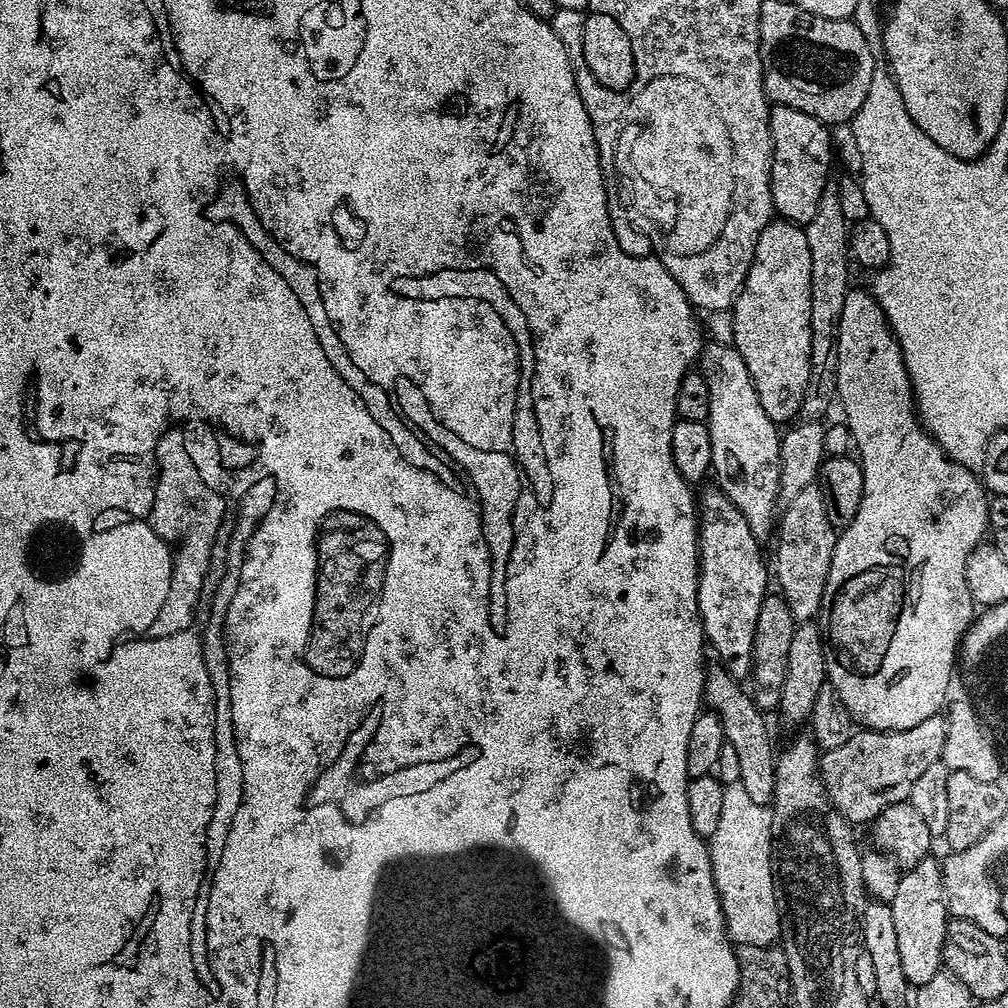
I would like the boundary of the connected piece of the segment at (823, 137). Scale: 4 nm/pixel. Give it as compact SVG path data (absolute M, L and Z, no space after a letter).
M772 104L768 117L772 139L772 207L779 219L807 226L814 214L818 214L822 194L830 184L828 171L832 168L832 136L828 133L831 132L829 125L785 104Z

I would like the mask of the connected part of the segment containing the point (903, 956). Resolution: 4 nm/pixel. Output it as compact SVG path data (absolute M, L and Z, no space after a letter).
M929 858L907 869L901 875L891 905L902 974L906 974L912 986L930 982L934 974L942 971L944 943L950 919L948 903L944 901L944 870L941 861Z

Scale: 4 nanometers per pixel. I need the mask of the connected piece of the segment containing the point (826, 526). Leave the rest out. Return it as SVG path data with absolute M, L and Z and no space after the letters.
M814 483L798 490L794 498L787 500L778 516L774 584L780 587L777 588L779 595L783 596L786 606L790 606L790 614L797 624L815 621L820 615L826 574L830 574L830 558L834 558L838 535L828 513L829 507L825 489Z

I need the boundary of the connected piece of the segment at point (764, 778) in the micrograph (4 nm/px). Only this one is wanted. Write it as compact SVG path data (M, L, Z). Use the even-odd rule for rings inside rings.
M719 666L709 667L704 673L703 703L716 713L716 717L722 722L727 747L730 752L732 748L733 754L736 755L736 764L740 767L738 783L742 786L742 790L746 790L746 795L754 802L771 805L774 782L776 781L776 756L774 755L774 748L772 752L772 740L768 737L768 724L764 721L765 713L756 707L751 695L745 689L743 692L740 688L743 688L741 681L734 679L724 668Z

